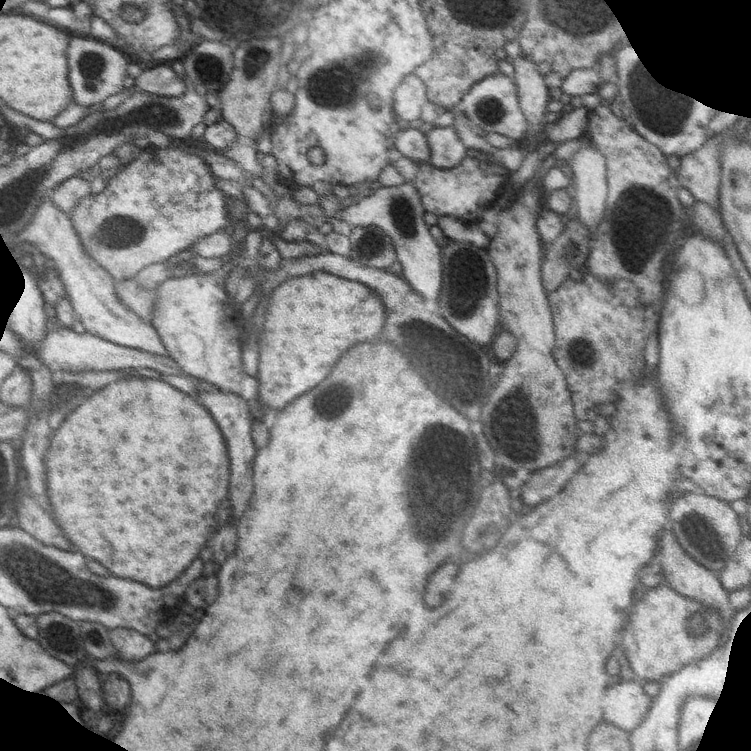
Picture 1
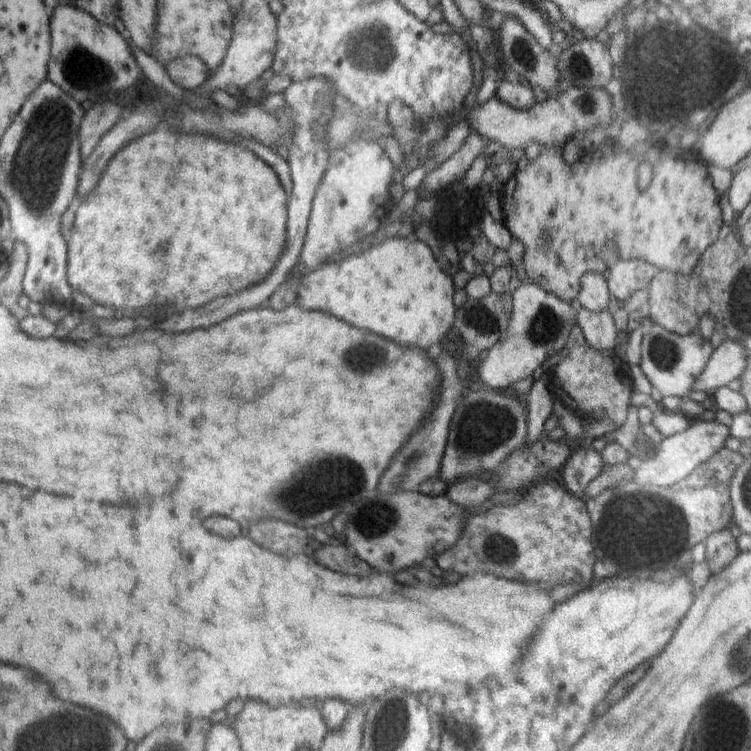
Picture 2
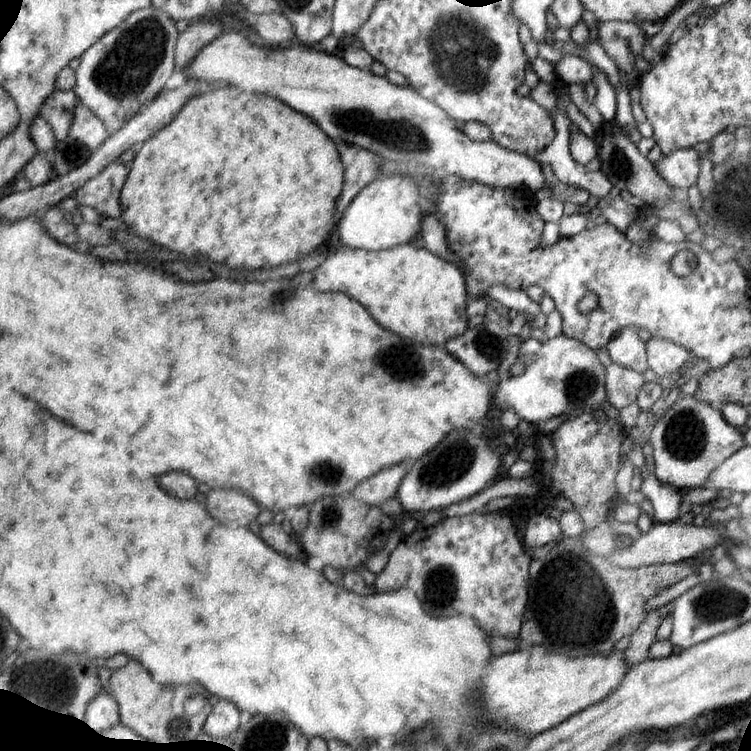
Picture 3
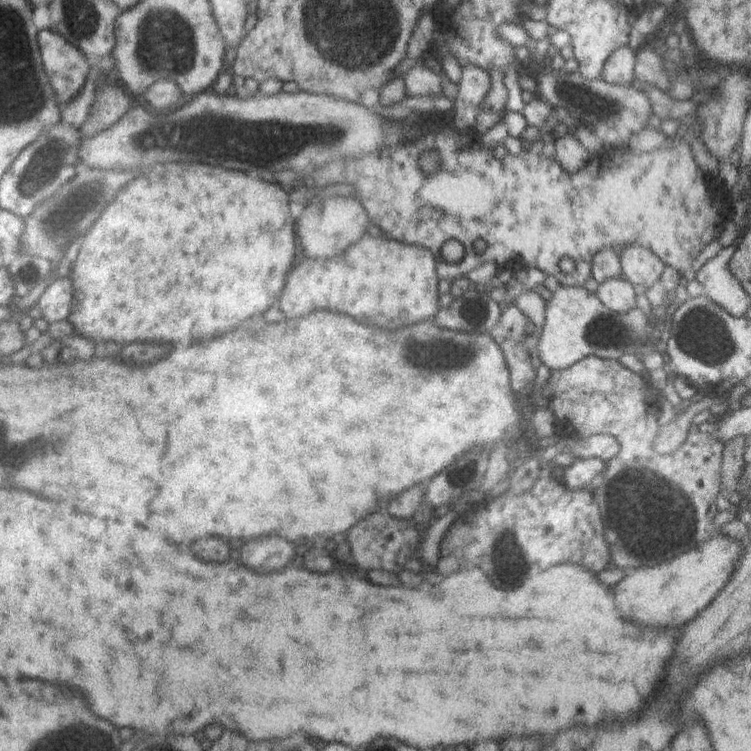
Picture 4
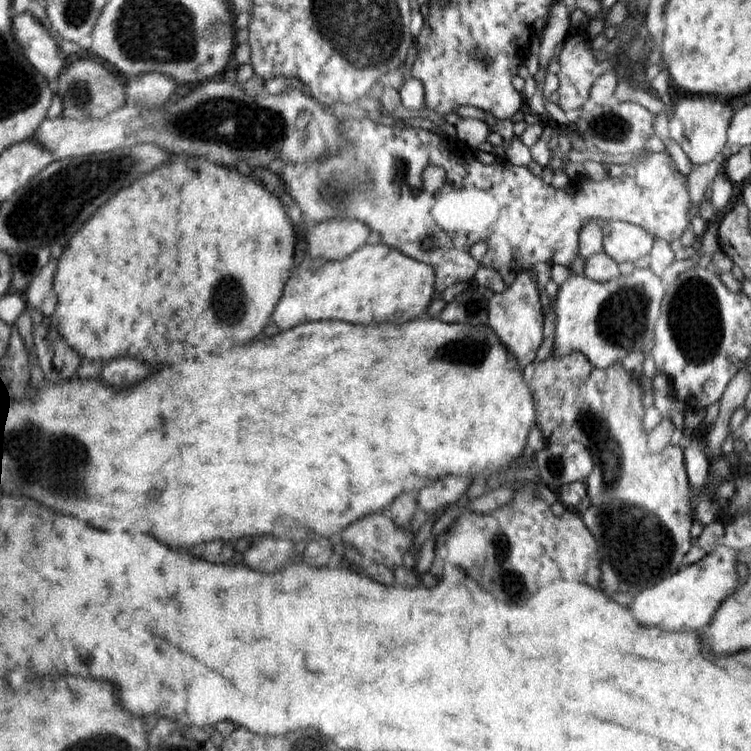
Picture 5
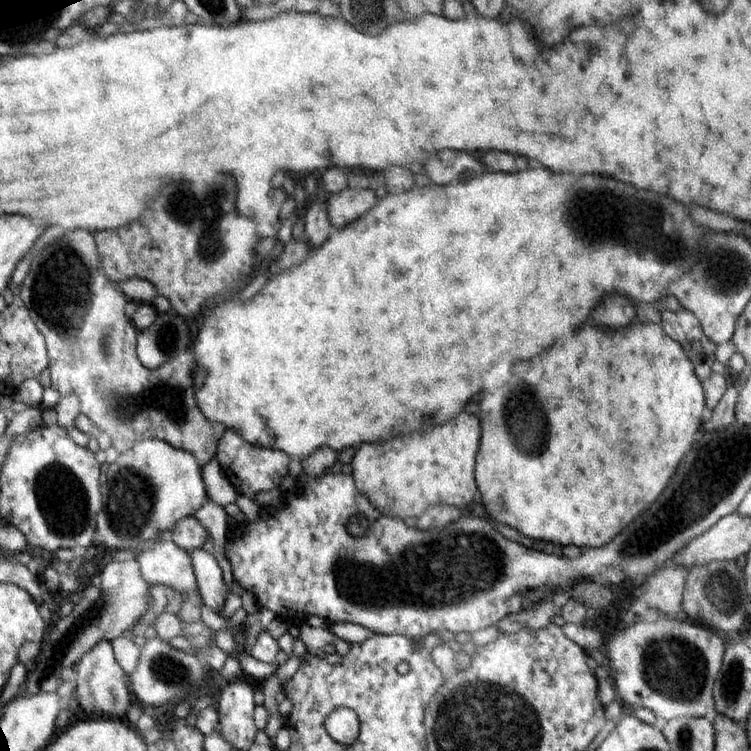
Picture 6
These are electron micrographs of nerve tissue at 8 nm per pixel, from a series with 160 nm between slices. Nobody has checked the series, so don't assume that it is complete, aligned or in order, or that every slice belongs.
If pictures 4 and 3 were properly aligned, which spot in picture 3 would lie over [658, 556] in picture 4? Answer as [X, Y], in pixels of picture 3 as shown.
[572, 650]

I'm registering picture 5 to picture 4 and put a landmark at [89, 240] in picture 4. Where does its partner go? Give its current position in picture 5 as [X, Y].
[78, 230]

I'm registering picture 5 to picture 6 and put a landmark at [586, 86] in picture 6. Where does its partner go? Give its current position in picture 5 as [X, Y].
[102, 617]

